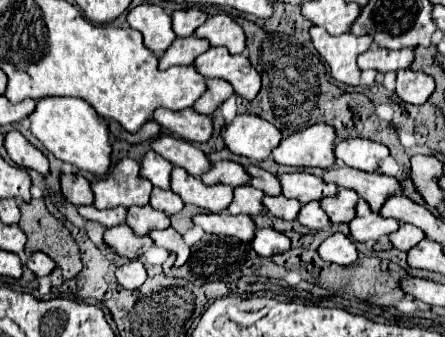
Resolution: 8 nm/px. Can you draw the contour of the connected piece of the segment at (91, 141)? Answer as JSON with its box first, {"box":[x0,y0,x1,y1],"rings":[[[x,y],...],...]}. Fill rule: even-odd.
{"box":[30,98,110,176],"rings":[[[42,98],[36,110],[30,114],[30,132],[44,144],[48,152],[52,152],[58,160],[70,162],[76,168],[90,172],[94,176],[106,176],[110,170],[110,130],[108,122],[96,114],[92,106],[88,106],[80,98]]]}

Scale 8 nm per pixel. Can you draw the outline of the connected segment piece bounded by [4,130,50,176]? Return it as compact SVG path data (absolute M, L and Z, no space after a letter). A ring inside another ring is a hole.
M8 132L4 138L4 146L8 150L8 156L20 166L20 168L32 168L46 176L50 172L50 162L48 158L34 146L30 144L20 132Z

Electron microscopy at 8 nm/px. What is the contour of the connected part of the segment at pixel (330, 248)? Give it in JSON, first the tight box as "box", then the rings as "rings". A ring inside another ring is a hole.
{"box":[318,232,358,264],"rings":[[[336,232],[332,234],[330,238],[326,238],[320,248],[318,248],[318,254],[322,260],[326,262],[334,262],[334,264],[352,264],[356,258],[358,258],[358,252],[356,252],[356,246],[350,238],[346,238],[344,234]]]}

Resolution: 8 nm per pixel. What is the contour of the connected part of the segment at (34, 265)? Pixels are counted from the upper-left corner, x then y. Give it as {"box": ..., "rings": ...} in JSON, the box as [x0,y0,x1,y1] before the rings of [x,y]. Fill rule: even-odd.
{"box":[26,252,56,276],"rings":[[[32,252],[26,260],[26,266],[36,274],[36,276],[48,276],[52,268],[56,266],[44,252]]]}

